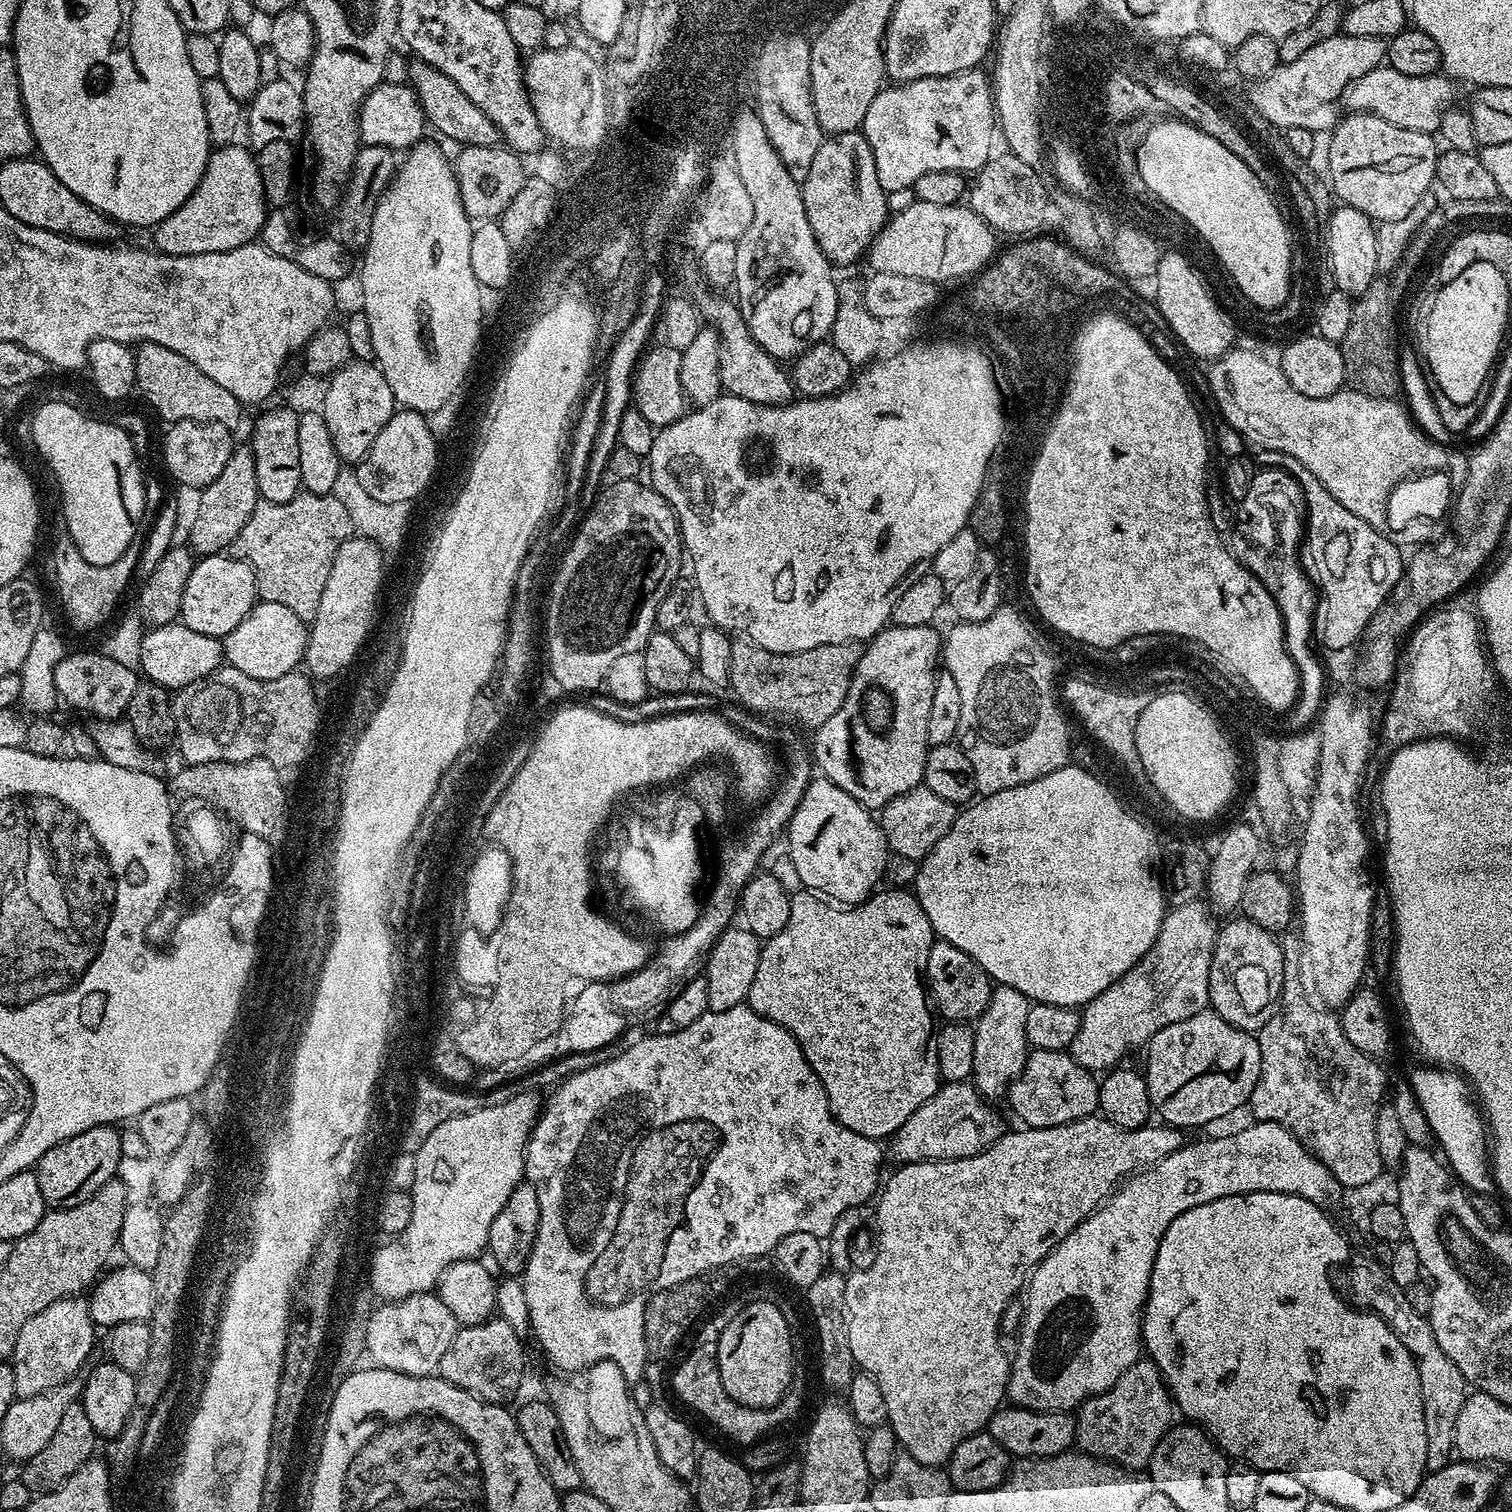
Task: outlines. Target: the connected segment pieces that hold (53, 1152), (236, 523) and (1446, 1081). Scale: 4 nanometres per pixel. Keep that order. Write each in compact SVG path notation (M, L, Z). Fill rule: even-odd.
M96 1124L90 1130L86 1130L74 1138L66 1138L62 1142L58 1142L58 1146L54 1146L50 1150L46 1150L46 1154L42 1154L42 1158L34 1169L38 1178L38 1190L42 1190L45 1205L49 1209L69 1208L86 1202L86 1198L90 1198L107 1180L111 1180L117 1175L120 1160L120 1132L111 1124Z
M233 447L230 462L226 462L222 474L218 474L214 482L207 484L199 496L200 501L197 502L196 513L192 516L192 525L188 528L187 543L197 557L203 558L231 549L234 538L238 538L238 530L242 530L242 526L250 522L254 506L261 501L258 474L254 474L254 454L251 447Z
M1440 1066L1427 1067L1416 1068L1411 1072L1409 1087L1418 1098L1420 1109L1430 1122L1437 1145L1440 1144L1444 1150L1442 1154L1445 1161L1452 1169L1455 1179L1466 1188L1468 1186L1469 1191L1493 1193L1496 1187L1490 1163L1488 1130L1469 1083L1451 1069Z

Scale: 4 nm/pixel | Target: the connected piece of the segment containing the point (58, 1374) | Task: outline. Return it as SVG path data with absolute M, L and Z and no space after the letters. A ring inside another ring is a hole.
M83 1295L67 1296L58 1302L50 1302L46 1310L38 1310L38 1314L18 1330L10 1357L17 1397L42 1394L53 1384L73 1379L79 1373L76 1371L80 1363L91 1352L96 1333L98 1328L92 1321L89 1301Z

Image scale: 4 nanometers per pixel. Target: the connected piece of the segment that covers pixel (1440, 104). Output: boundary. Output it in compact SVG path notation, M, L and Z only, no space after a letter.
M1381 66L1355 79L1343 92L1340 100L1347 111L1370 112L1372 116L1381 117L1400 129L1432 134L1439 129L1441 118L1455 101L1454 87L1455 83L1442 74L1406 75L1393 68Z

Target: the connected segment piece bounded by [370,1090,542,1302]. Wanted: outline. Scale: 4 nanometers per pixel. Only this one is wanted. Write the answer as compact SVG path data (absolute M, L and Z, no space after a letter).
M532 1090L523 1091L517 1091L506 1102L502 1102L501 1104L479 1108L478 1110L467 1112L454 1118L446 1118L446 1122L442 1122L442 1126L430 1130L430 1138L423 1140L419 1148L415 1149L414 1153L417 1165L415 1167L414 1184L410 1189L413 1198L413 1217L410 1218L410 1224L406 1226L404 1232L397 1235L391 1241L393 1244L384 1244L378 1250L376 1248L370 1260L371 1291L377 1297L380 1295L381 1297L379 1299L381 1301L391 1302L401 1300L407 1296L412 1296L415 1292L432 1292L437 1287L442 1273L451 1264L459 1260L470 1260L479 1257L481 1255L479 1252L483 1253L487 1249L490 1225L494 1223L494 1218L498 1218L498 1210L502 1210L502 1206L506 1206L506 1201L510 1199L510 1194L514 1194L516 1187L524 1180L524 1159L526 1158L526 1150L528 1149L528 1140L532 1137L532 1128L535 1126L536 1120L540 1117L542 1111L542 1100L536 1097L539 1095Z

